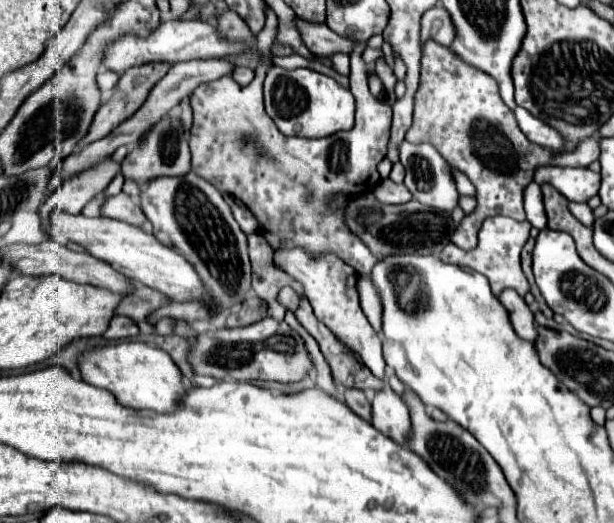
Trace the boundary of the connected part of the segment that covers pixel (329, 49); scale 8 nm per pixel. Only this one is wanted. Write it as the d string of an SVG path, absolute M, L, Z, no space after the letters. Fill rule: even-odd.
M297 18L297 26L299 26L299 32L303 36L305 46L309 46L309 50L321 58L329 58L337 52L351 54L355 48L353 40L335 34L325 24L311 24L311 22L303 22Z

